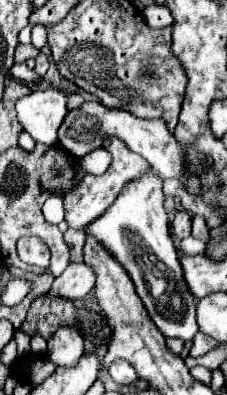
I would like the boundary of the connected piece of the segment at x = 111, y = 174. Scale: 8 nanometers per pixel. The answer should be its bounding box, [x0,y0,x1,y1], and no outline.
[63,137,149,229]

